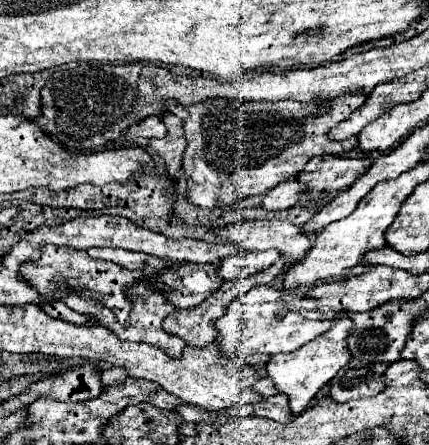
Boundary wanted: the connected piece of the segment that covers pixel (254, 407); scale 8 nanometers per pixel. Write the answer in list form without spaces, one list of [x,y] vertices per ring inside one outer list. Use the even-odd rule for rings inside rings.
[[[267,397],[267,399],[261,399],[259,403],[247,404],[243,406],[241,417],[255,416],[255,417],[267,417],[267,419],[275,419],[279,423],[285,423],[289,419],[293,419],[289,413],[287,413],[287,397]]]

